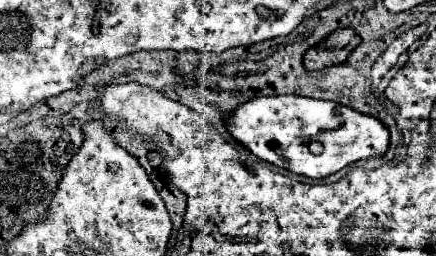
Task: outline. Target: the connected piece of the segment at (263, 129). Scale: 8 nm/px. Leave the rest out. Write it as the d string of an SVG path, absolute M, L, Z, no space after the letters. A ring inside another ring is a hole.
M299 95L257 97L241 103L229 117L225 117L225 125L229 133L259 159L311 179L329 177L349 163L383 155L389 145L389 131L375 117L357 113L333 101L307 99ZM313 141L323 145L321 155L313 155L309 151L309 143Z

